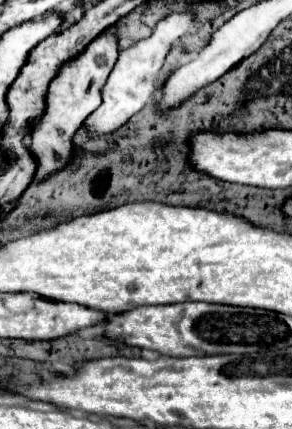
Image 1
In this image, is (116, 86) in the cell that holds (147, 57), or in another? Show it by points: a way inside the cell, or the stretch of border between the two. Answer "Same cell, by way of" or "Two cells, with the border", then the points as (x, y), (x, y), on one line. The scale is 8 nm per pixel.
Same cell, by way of (134, 75)

